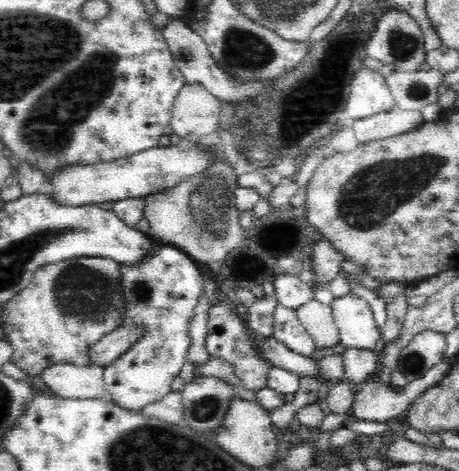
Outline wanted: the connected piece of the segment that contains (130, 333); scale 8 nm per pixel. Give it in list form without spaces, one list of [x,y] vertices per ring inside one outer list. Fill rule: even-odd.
[[[143,327],[116,328],[91,345],[87,357],[96,365],[107,366],[125,354],[142,334]]]

